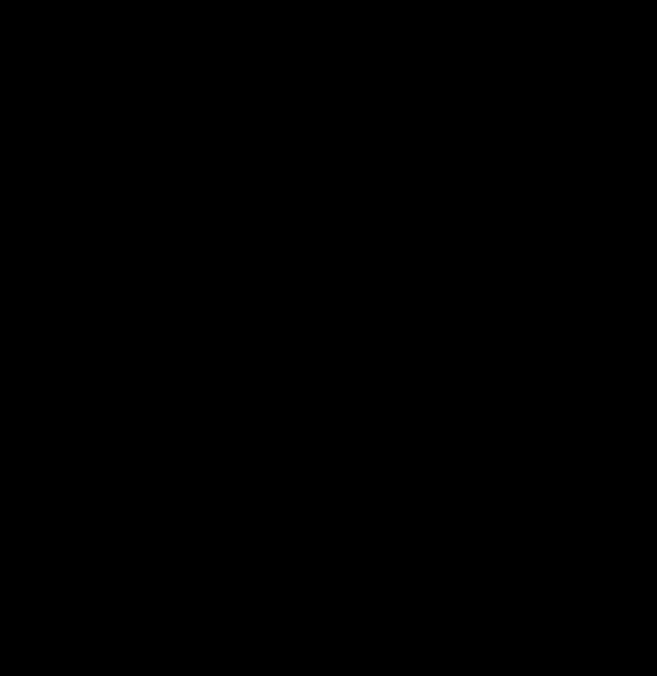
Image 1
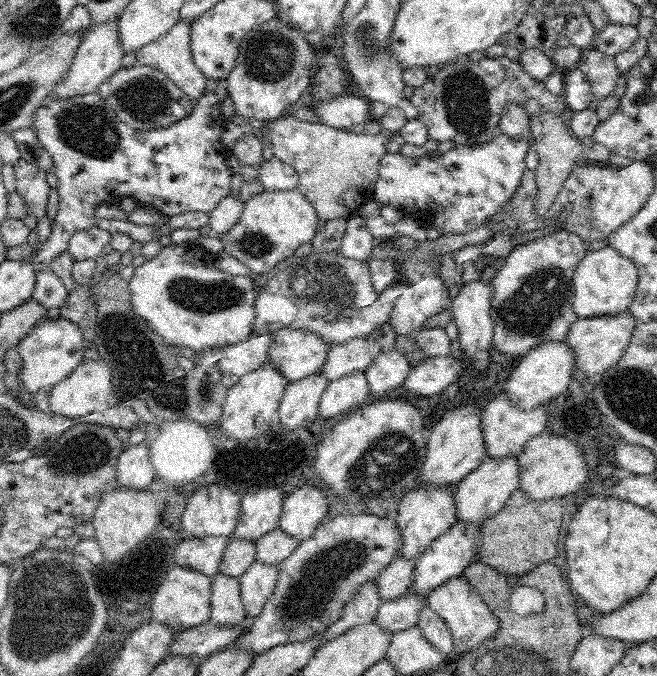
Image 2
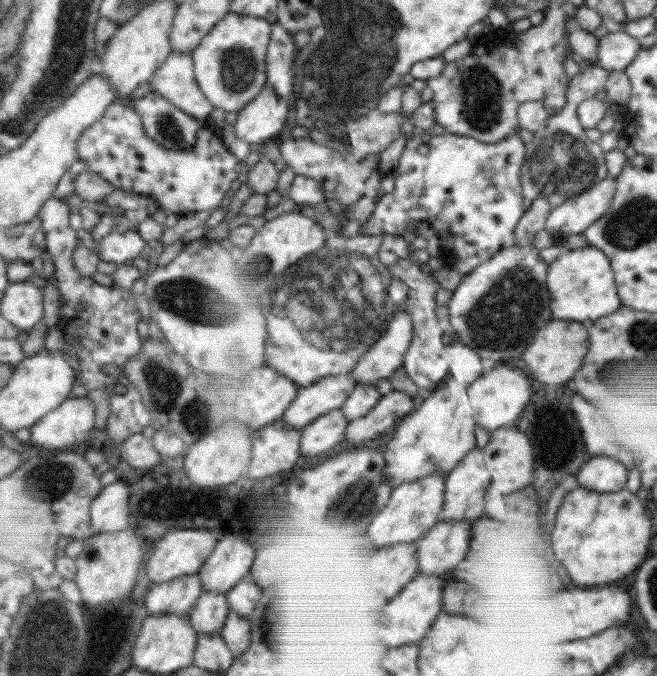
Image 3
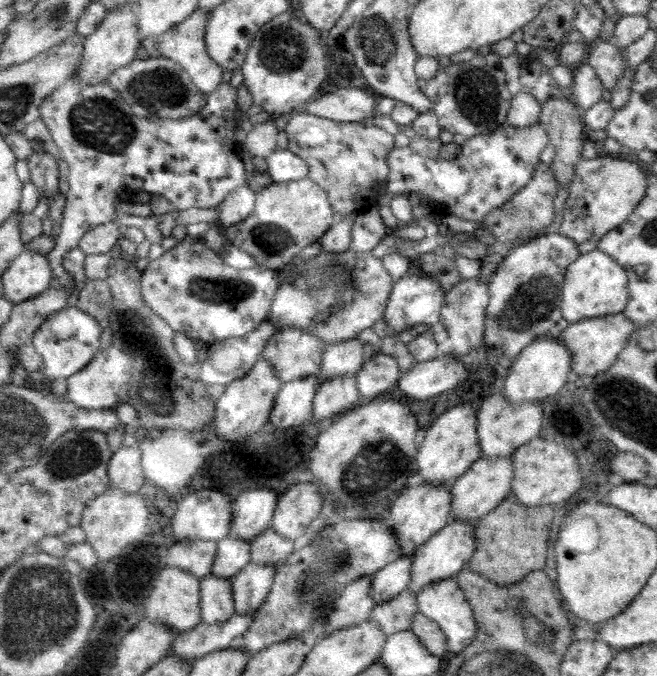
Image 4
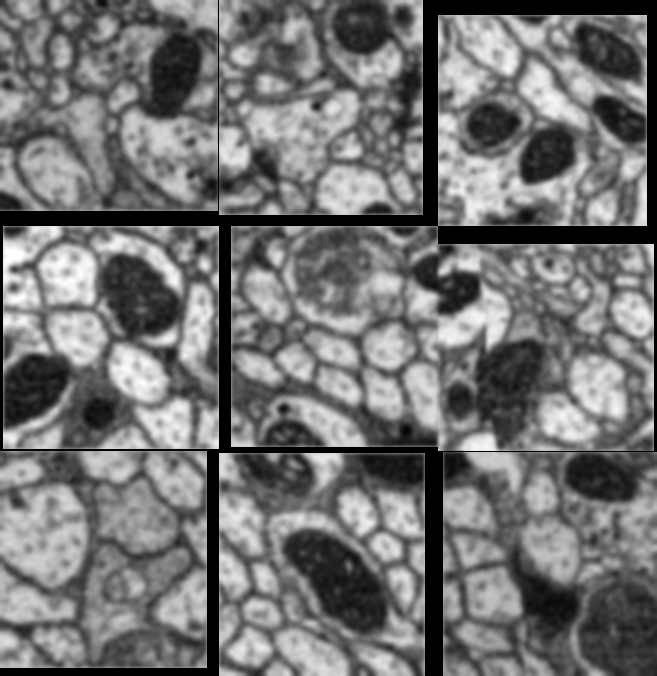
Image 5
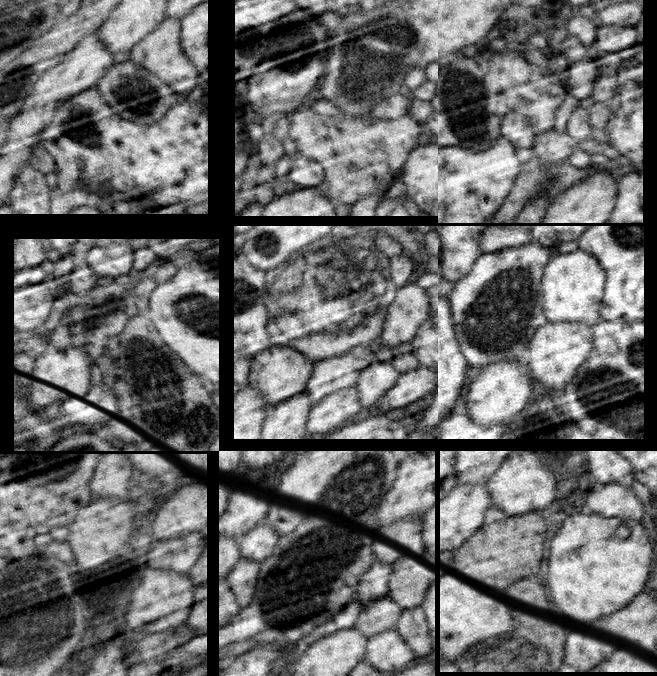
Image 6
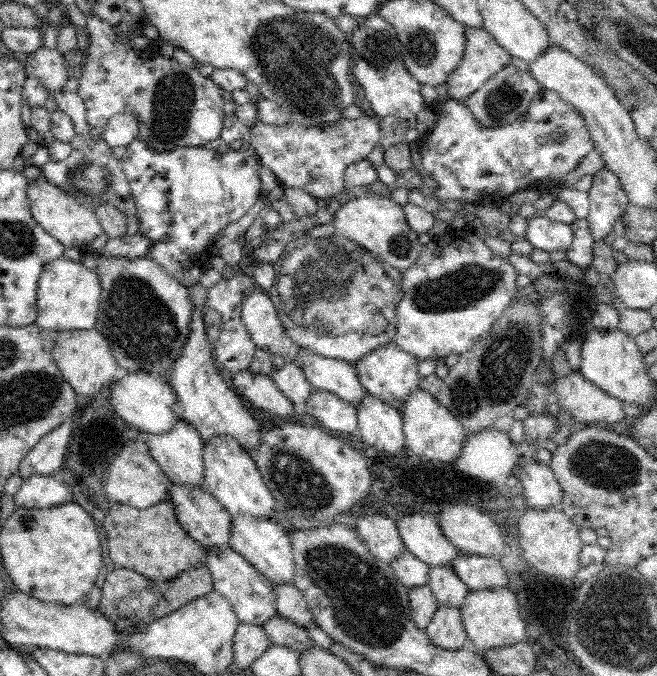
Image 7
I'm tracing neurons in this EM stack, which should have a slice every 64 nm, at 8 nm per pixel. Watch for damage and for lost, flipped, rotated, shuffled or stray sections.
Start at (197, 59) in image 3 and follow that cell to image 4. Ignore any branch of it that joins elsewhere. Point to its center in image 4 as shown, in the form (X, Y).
(231, 28)

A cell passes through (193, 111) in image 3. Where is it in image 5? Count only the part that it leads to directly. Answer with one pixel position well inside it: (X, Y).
(465, 82)

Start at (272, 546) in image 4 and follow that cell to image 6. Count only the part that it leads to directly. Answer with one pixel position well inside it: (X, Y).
(259, 545)

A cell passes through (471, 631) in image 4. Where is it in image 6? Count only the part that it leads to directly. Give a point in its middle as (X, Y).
(464, 616)

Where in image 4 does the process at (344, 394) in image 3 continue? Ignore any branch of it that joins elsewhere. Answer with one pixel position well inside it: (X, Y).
(347, 357)

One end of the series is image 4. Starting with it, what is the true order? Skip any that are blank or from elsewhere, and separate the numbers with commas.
4, 2, 5, 6, 7, 3

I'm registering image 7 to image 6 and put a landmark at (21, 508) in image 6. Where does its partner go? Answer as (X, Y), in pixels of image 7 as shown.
(625, 511)

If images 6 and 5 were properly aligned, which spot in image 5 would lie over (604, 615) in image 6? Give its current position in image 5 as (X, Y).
(31, 578)

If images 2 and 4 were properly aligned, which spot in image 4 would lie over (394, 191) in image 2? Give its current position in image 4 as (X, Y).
(406, 185)

